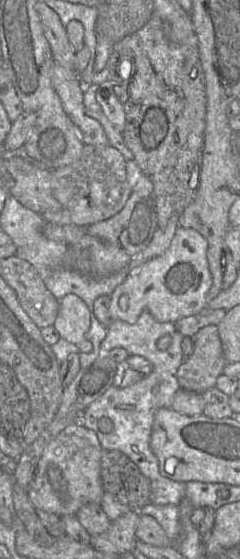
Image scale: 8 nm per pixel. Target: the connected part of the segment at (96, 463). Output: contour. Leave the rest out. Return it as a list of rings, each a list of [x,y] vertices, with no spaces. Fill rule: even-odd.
[[[81,423],[66,427],[45,447],[33,480],[27,488],[33,506],[63,517],[75,515],[87,503],[101,504],[104,492],[100,475],[102,450],[92,430],[85,428]]]

